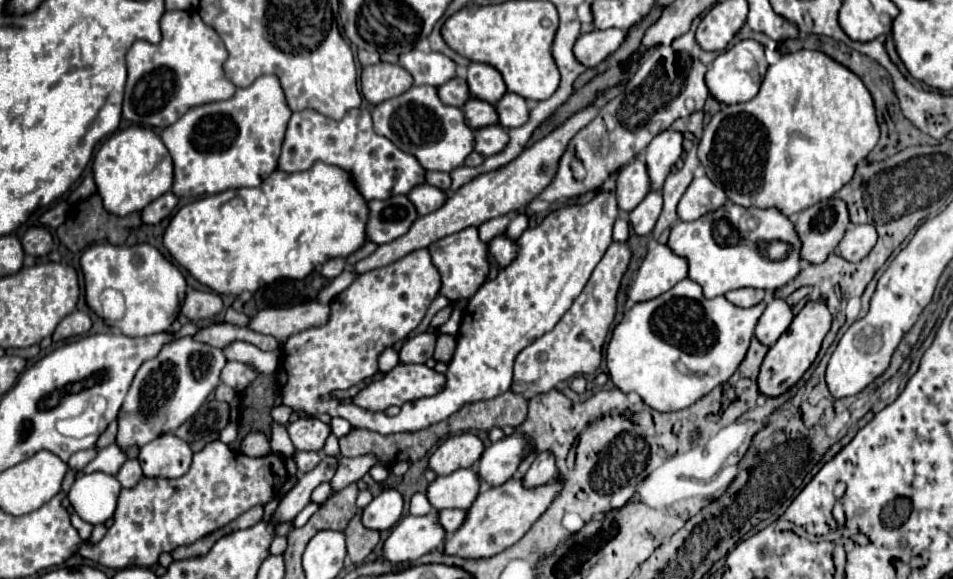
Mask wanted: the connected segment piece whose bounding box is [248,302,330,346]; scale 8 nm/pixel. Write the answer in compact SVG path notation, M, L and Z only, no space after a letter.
M318 302L298 304L292 308L264 308L250 318L248 328L260 334L272 334L282 346L290 334L326 324L328 312L330 308Z

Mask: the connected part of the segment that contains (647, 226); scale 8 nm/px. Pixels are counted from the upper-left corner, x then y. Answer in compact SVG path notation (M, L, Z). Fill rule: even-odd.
M648 192L646 198L630 212L630 226L634 234L636 236L650 234L660 212L662 212L662 192Z

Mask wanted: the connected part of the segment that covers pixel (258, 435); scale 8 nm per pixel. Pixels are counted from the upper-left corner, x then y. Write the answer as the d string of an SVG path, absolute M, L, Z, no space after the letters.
M250 432L244 440L242 440L242 454L252 456L252 458L260 458L260 456L268 456L270 450L270 442L262 432Z

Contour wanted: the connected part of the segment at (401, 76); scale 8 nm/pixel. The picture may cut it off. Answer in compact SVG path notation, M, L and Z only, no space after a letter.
M378 62L366 66L360 76L360 90L370 104L380 104L394 96L400 96L412 86L412 76L398 64Z

